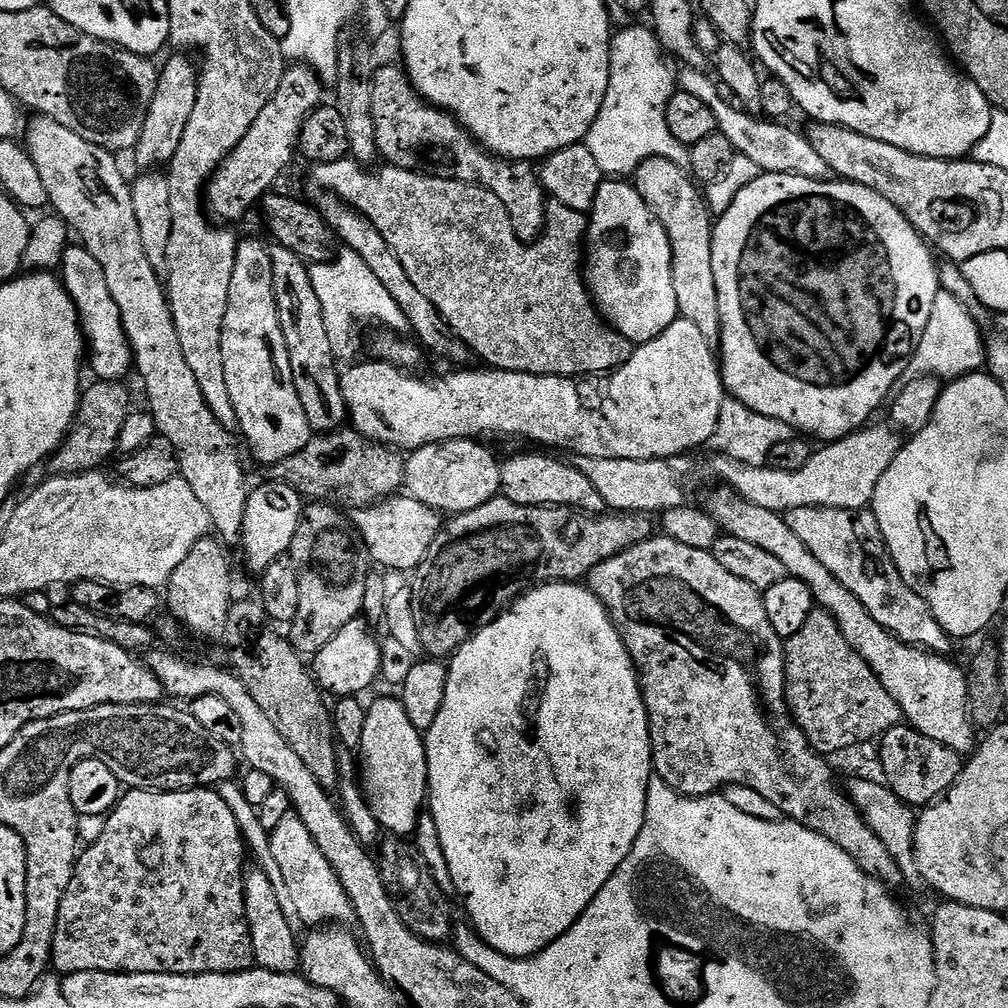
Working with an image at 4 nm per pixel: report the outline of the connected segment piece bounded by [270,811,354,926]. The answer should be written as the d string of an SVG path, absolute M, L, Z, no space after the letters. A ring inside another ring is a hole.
M290 811L276 829L270 834L272 840L272 860L280 871L283 891L294 902L298 918L305 926L328 926L333 922L348 922L353 919L352 903L342 888L338 874L326 862L326 854L318 850L318 842L310 838L310 830L302 824L302 818ZM284 879L284 884L283 880Z

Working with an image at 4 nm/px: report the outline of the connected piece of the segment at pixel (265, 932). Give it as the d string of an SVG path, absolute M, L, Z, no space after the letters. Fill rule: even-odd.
M249 867L244 873L244 909L248 937L252 943L252 958L259 967L266 970L296 972L300 968L301 941L297 929L292 928L290 922L286 922L286 914L282 914L282 892L277 881L273 880L260 868Z

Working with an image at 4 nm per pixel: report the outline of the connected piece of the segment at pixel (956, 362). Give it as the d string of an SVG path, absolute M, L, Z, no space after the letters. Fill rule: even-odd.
M943 290L934 298L934 310L930 310L930 322L918 342L910 361L913 377L925 374L967 374L983 369L986 364L986 340L980 337L980 328L971 316L969 305Z

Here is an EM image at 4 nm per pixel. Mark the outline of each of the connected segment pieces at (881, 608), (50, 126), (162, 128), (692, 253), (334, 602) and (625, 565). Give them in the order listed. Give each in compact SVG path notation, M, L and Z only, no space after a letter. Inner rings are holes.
M799 508L786 516L790 530L810 546L810 554L854 594L865 606L878 626L890 630L902 642L922 648L925 652L951 653L954 641L938 626L938 618L917 592L910 590L894 566L890 550L882 538L875 511L855 508Z
M36 114L31 118L32 125L29 128L27 125L26 128L26 149L42 176L55 215L61 216L75 235L76 232L80 235L79 243L87 252L94 254L102 270L106 270L106 283L110 285L110 294L114 294L114 302L118 302L122 326L128 335L129 344L132 345L135 371L140 371L140 376L144 379L144 392L148 395L148 408L152 411L153 422L156 423L155 431L174 442L180 455L180 476L188 483L190 490L194 490L198 502L206 506L208 523L214 529L215 535L225 545L239 545L244 534L250 483L244 477L244 464L240 461L239 450L236 449L237 437L224 428L222 422L218 422L214 410L210 410L206 398L202 396L202 386L198 386L194 370L190 370L190 365L186 362L186 354L174 326L174 314L172 304L168 301L165 281L150 262L150 258L146 258L146 246L142 246L142 233L138 230L138 214L134 214L129 177L124 177L124 172L116 161L119 159L102 146L86 142L86 138L74 134L74 130L66 130L66 126L54 122L54 118L49 116Z
M176 54L160 68L158 90L154 92L154 102L150 102L150 114L146 114L146 126L142 128L142 138L138 138L134 155L141 169L156 170L171 165L178 146L182 146L182 134L186 134L186 122L194 114L194 102L198 102L201 69L191 60L191 55Z
M650 158L646 162L642 162L636 167L634 173L634 183L638 194L646 203L649 204L649 209L661 220L662 224L665 226L665 230L669 235L669 242L672 246L672 266L673 266L673 282L674 291L677 294L677 310L679 315L683 317L684 320L689 320L694 322L694 326L702 334L702 338L705 342L716 346L720 343L720 303L718 302L718 286L716 285L716 267L712 261L712 230L714 227L714 216L708 213L708 204L704 201L704 196L699 192L701 189L698 187L697 181L693 179L691 175L685 169L679 168L674 162L670 162L666 158Z
M331 502L309 503L290 549L300 587L298 614L290 624L290 639L297 652L308 658L315 658L322 646L363 610L370 557L353 517L344 512L347 511Z
M663 534L653 535L647 540L643 540L640 544L635 544L632 548L627 548L625 552L620 552L614 558L610 558L606 562L602 562L598 566L594 566L594 570L589 572L586 577L587 587L592 589L601 602L606 606L606 610L610 614L610 618L615 622L620 637L624 639L626 650L632 656L632 661L636 663L636 674L640 678L640 688L644 691L644 705L648 710L648 725L650 726L650 738L652 739L652 766L655 775L661 776L666 782L666 786L670 786L676 792L682 793L684 796L711 796L719 793L730 784L738 786L750 786L750 790L758 790L758 794L763 794L770 802L774 802L774 806L778 806L778 810L782 810L785 817L795 820L796 823L806 826L810 830L814 830L818 834L822 834L826 838L830 838L830 842L834 842L842 850L846 850L850 854L850 858L854 858L854 862L858 862L861 869L868 873L869 876L875 876L881 884L885 886L893 886L892 884L901 883L902 875L898 862L894 860L890 854L890 850L882 842L882 838L878 838L874 834L874 830L870 830L870 826L864 821L864 816L856 809L856 803L848 797L847 791L843 787L836 788L836 784L832 781L832 768L827 764L825 757L813 748L810 741L806 738L806 734L796 725L796 720L792 716L792 709L788 706L788 689L786 687L786 666L784 665L784 645L785 641L781 640L780 635L774 630L774 626L770 626L770 618L766 616L766 606L761 589L750 586L750 582L742 582L742 578L734 578L734 574L730 574L730 570L722 570L722 562L718 562L718 558L714 558L709 550L694 550L690 546L682 546L682 542L678 542L674 538Z

